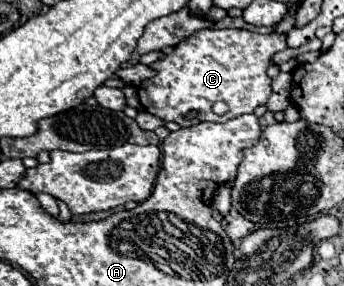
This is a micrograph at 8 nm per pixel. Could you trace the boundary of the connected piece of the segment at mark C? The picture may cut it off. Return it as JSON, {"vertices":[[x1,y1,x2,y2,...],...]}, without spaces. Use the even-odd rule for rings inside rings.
{"vertices":[[199,30,163,60,155,62,153,68,157,76,143,80,137,86,141,106,167,122,175,120,183,128,195,122,227,122,241,114,251,114,257,106,267,104,271,94,271,78,267,76,267,66,275,52,285,50,285,34,257,34,249,30],[213,102,225,102,229,110,219,116,211,110],[189,112,197,112,197,118,187,118]]}

